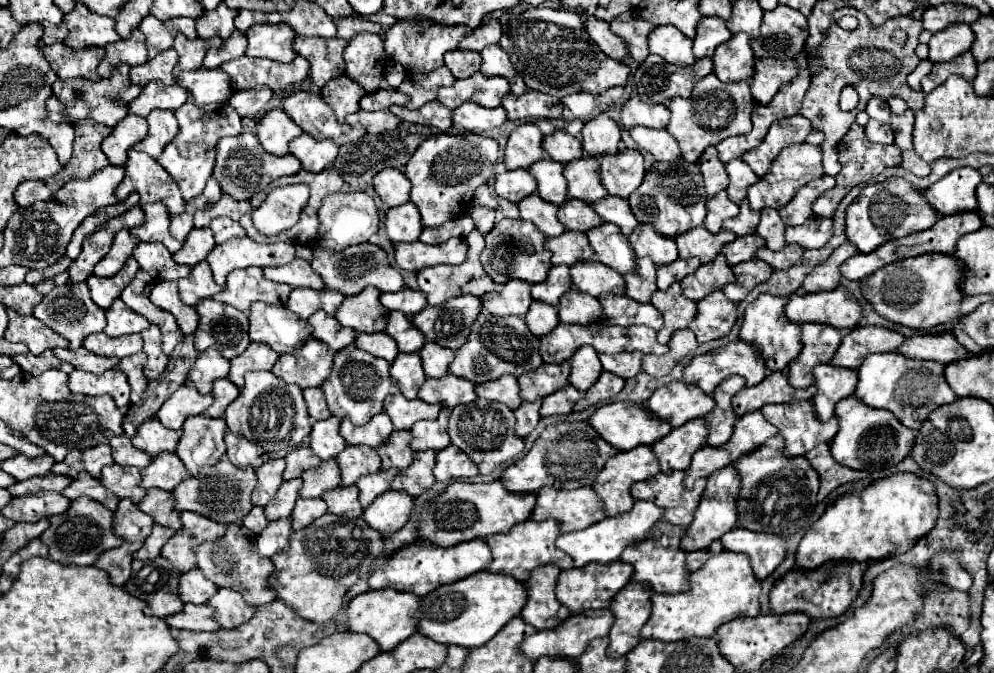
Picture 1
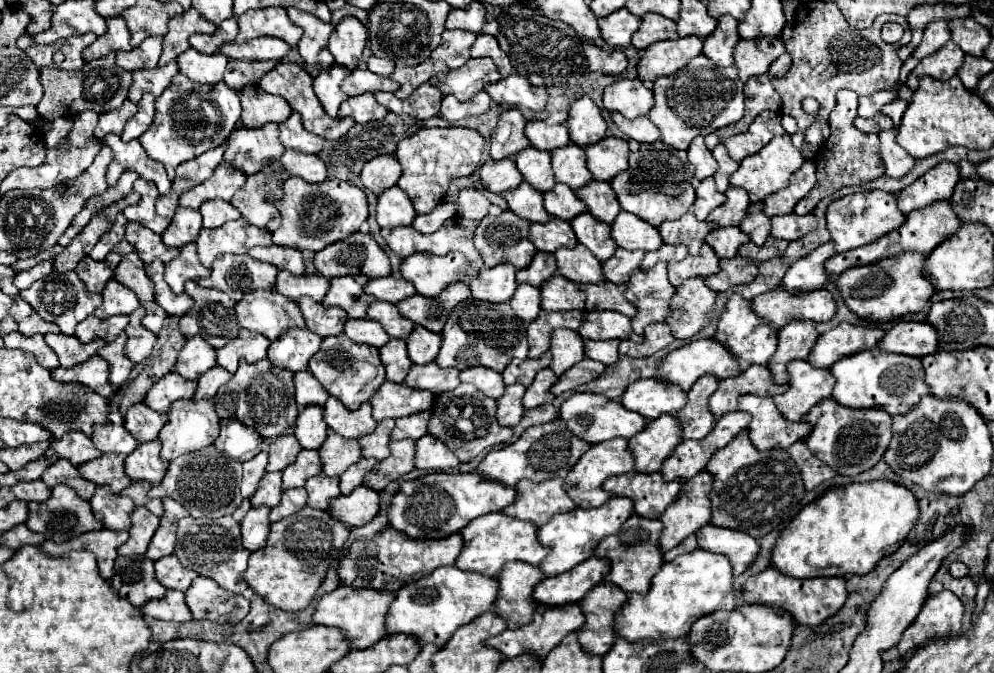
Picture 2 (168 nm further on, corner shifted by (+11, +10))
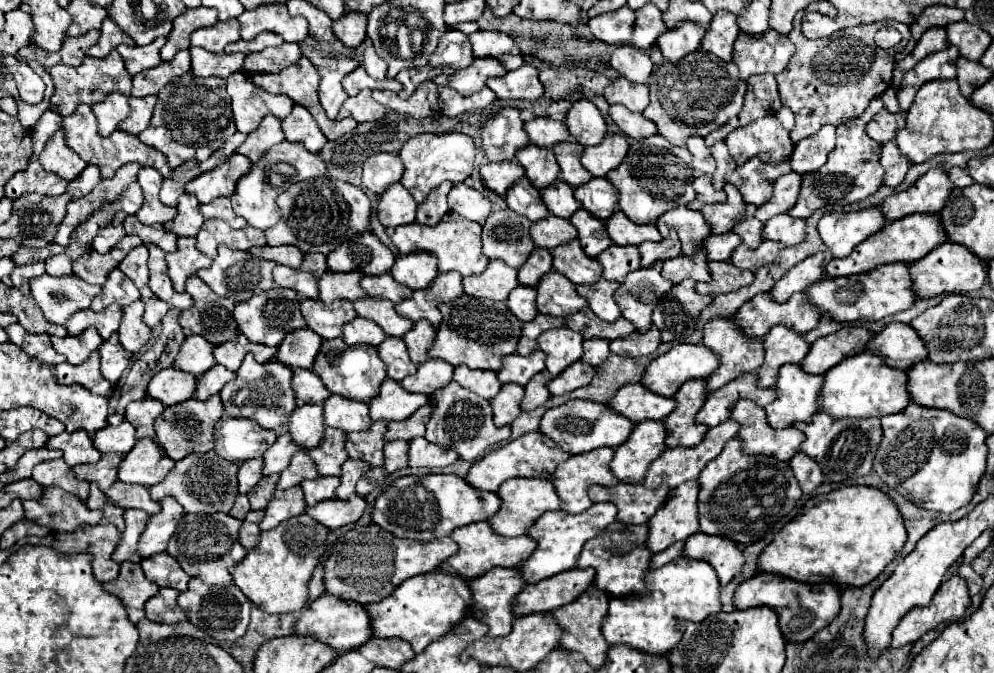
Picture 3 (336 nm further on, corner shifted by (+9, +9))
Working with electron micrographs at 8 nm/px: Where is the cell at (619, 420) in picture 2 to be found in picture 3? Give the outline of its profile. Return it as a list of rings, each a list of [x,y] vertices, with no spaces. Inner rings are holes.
[[[569,400],[563,406],[549,408],[539,422],[539,432],[551,438],[557,446],[561,446],[569,454],[585,454],[595,448],[617,448],[621,446],[633,430],[631,420],[619,416],[617,412],[607,410],[607,404],[595,404],[589,400]]]

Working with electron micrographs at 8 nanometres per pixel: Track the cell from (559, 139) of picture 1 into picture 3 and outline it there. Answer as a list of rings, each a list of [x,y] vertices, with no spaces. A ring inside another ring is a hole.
[[[533,118],[525,122],[525,132],[531,140],[531,144],[551,148],[557,142],[563,142],[569,138],[569,132],[563,122],[557,122],[553,118]]]

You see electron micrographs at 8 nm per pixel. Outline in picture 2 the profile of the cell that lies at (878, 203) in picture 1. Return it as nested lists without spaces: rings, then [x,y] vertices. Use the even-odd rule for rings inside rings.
[[[881,189],[861,191],[861,193],[853,193],[853,195],[845,195],[841,199],[835,199],[827,207],[825,217],[827,217],[827,227],[831,231],[831,241],[835,243],[837,253],[873,243],[879,237],[887,235],[893,229],[899,229],[905,223],[905,213],[899,211],[895,193],[881,191]]]

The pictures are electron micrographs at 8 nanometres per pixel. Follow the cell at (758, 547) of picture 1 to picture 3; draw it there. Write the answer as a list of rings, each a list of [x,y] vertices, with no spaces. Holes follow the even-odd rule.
[[[697,532],[685,540],[683,554],[695,560],[707,560],[715,568],[721,586],[731,582],[731,578],[739,574],[745,564],[743,552],[731,544],[731,540],[723,540],[721,536],[707,536],[703,532]]]

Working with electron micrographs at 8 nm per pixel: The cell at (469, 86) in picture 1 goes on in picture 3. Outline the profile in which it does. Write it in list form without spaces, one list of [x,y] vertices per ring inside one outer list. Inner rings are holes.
[[[475,58],[471,66],[461,68],[461,70],[455,70],[451,76],[440,74],[433,79],[433,82],[437,86],[453,88],[453,90],[457,90],[457,92],[463,94],[463,96],[471,96],[471,94],[479,92],[479,90],[485,86],[485,80],[487,80],[487,78],[491,78],[491,76],[505,76],[505,72],[507,72],[507,70],[503,68],[503,64],[501,64],[499,60],[495,60],[495,58]]]

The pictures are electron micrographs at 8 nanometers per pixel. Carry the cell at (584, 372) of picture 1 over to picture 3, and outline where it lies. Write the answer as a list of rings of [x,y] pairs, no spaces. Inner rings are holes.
[[[565,326],[541,332],[541,336],[537,338],[537,348],[545,352],[547,356],[545,364],[551,376],[557,376],[559,372],[563,372],[563,368],[567,368],[569,364],[581,358],[583,354],[581,344],[583,344],[583,336],[579,336],[577,332]]]

